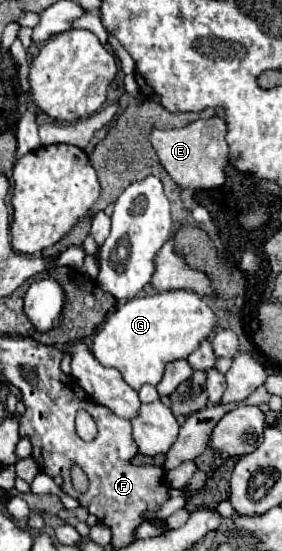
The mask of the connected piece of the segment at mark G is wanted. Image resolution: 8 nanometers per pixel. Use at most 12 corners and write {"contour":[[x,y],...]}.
{"contour":[[193,292],[117,306],[93,356],[139,390],[215,326]]}

